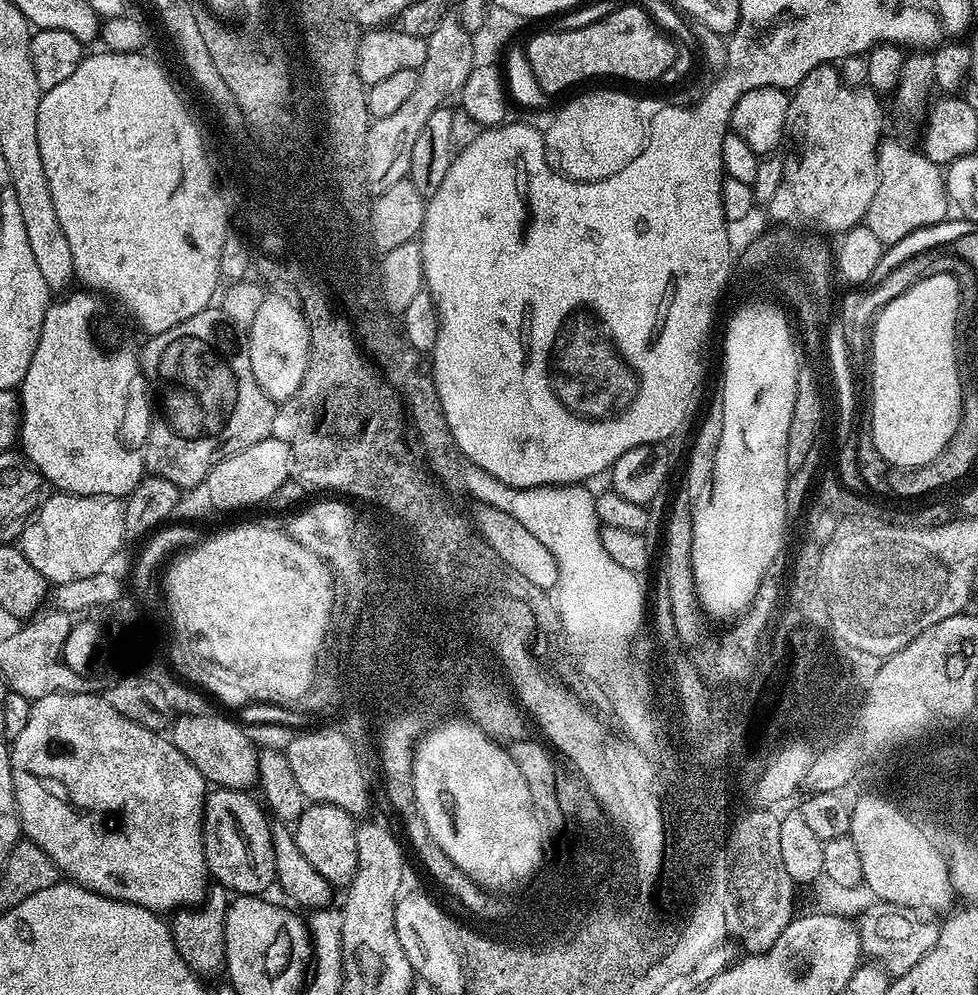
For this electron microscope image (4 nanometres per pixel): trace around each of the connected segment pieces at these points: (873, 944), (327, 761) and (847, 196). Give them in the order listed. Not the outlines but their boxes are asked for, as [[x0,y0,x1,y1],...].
[[858,902,940,977],[286,730,368,818],[766,64,884,234]]

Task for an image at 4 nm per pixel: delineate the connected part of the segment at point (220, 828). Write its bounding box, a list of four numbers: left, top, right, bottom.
[204,787,276,896]

